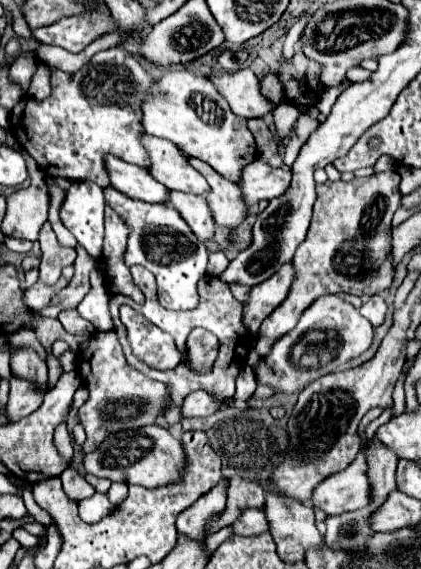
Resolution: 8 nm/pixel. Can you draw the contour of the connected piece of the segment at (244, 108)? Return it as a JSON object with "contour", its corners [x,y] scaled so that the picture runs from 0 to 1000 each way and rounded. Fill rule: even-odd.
{"contour":[[[594,120],[565,127],[513,127],[499,134],[513,158],[537,172],[551,197],[575,207],[613,207],[646,197],[646,183],[618,165],[618,141]]]}

